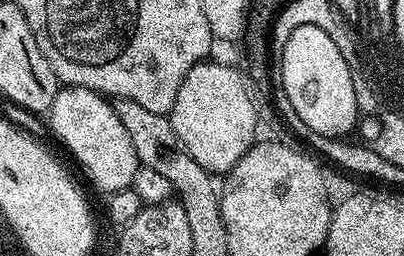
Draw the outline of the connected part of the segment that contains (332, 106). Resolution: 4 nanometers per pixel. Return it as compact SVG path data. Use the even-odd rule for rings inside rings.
M300 25L291 31L287 47L283 47L283 79L279 84L283 91L287 91L287 99L291 99L295 115L299 115L299 119L303 119L311 131L345 139L352 129L354 132L358 128L359 114L353 75L340 53L338 38L331 34L329 29L318 25Z

